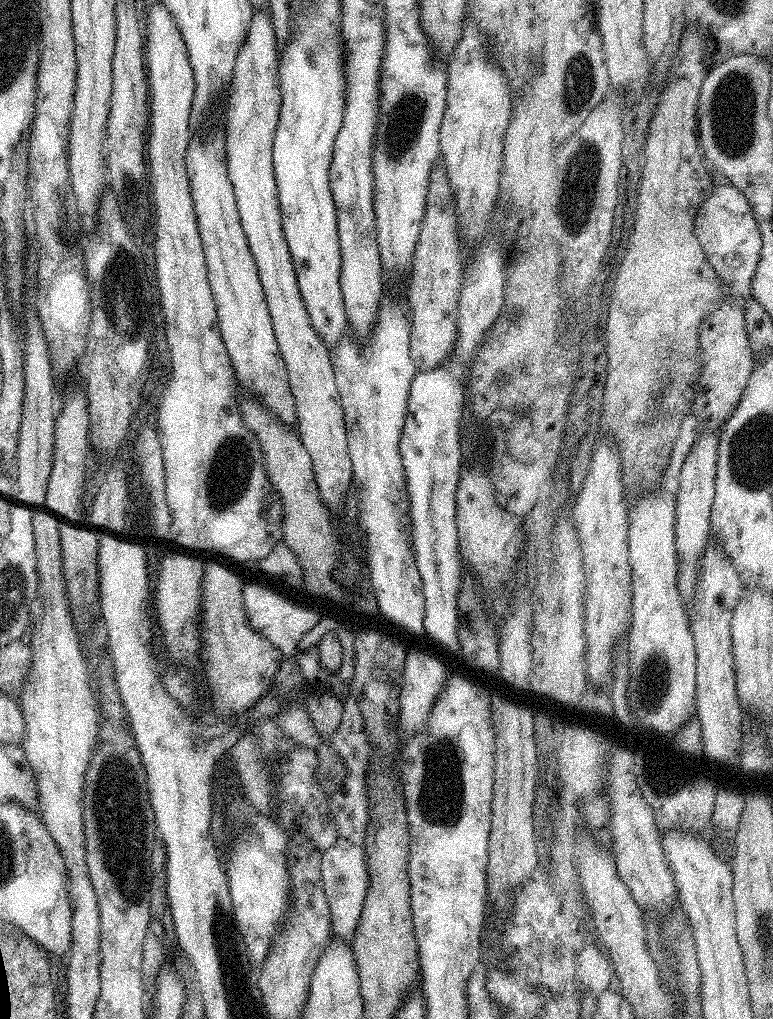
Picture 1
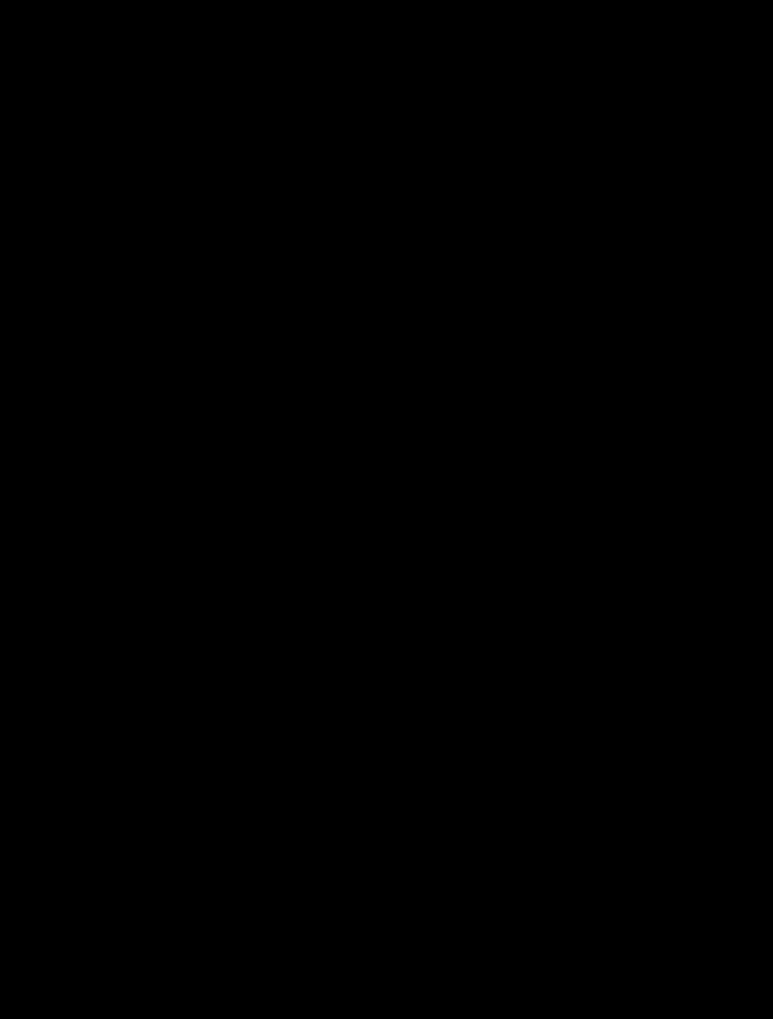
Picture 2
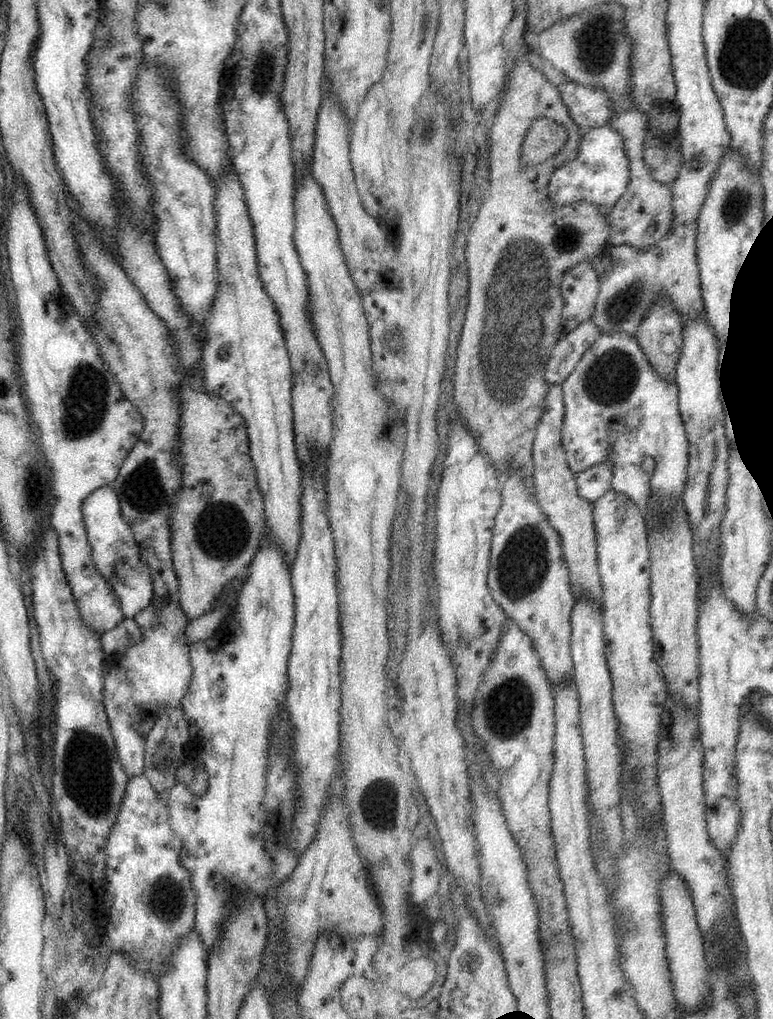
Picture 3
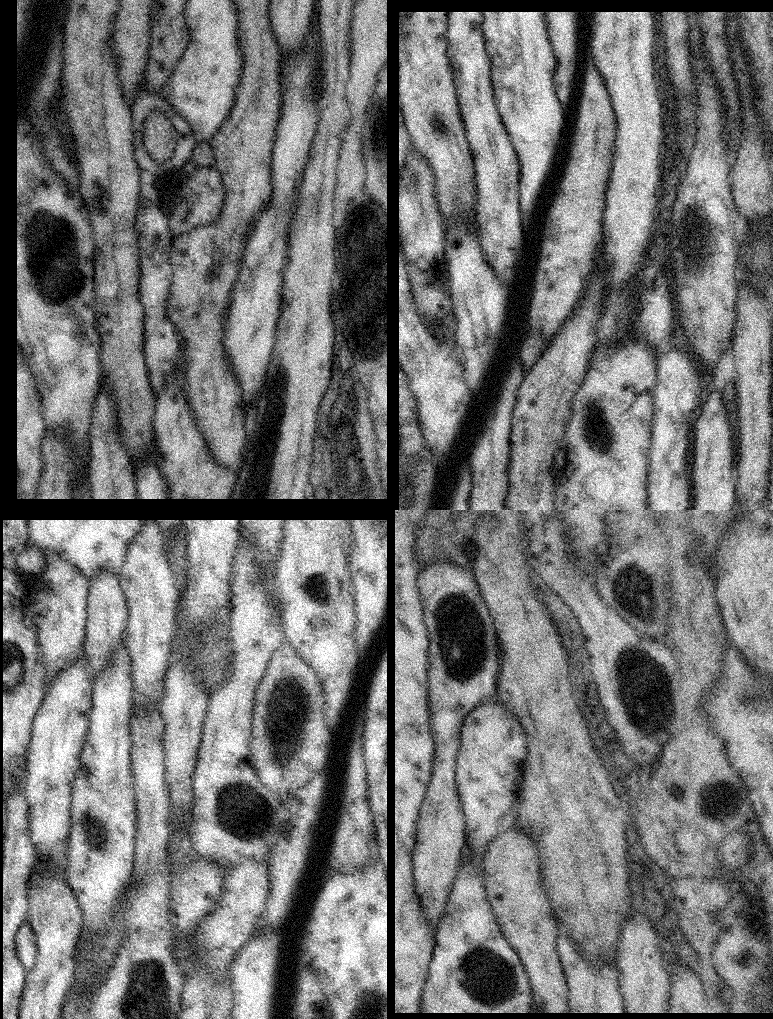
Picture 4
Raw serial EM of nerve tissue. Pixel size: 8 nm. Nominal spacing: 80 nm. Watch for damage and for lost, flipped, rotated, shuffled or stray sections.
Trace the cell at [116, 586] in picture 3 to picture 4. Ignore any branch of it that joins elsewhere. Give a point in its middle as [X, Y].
[201, 91]

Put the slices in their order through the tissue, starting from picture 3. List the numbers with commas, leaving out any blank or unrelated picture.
3, 1, 4

